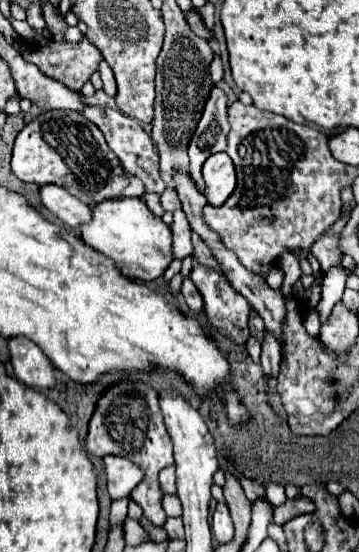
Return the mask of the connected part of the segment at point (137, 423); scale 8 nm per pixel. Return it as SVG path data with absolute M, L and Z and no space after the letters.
M122 379L116 385L104 389L88 425L86 449L98 457L118 455L136 463L144 471L144 479L132 491L130 497L144 509L144 517L148 521L158 525L166 521L166 513L162 509L162 491L158 485L158 473L160 469L172 465L174 457L172 457L172 441L164 427L162 413L158 409L158 393L150 385L132 379Z

